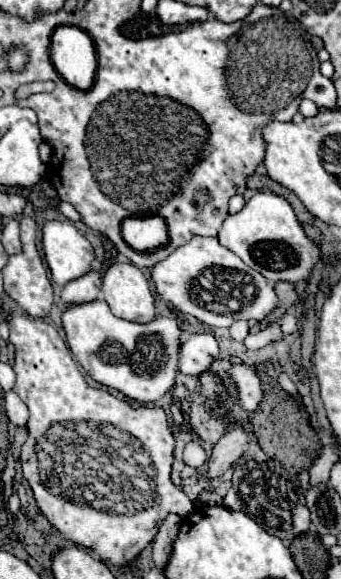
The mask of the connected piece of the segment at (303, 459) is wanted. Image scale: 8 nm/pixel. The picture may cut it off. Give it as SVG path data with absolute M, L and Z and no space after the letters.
M264 378L264 402L260 402L258 410L252 416L254 434L260 442L260 448L268 458L276 458L282 466L302 470L312 466L314 458L318 456L318 448L322 448L322 440L318 432L310 426L308 410L300 398L290 396L284 392L274 378Z

